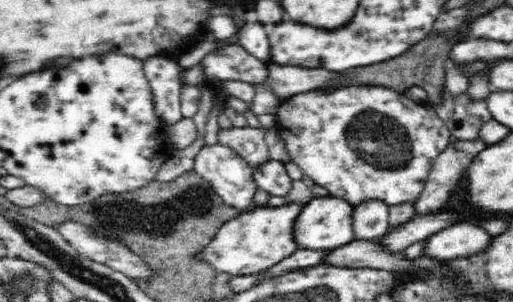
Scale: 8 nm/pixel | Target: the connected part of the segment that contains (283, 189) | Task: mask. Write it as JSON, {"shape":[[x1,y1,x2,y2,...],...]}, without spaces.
{"shape":[[267,160,259,168,252,168,252,171,257,189,275,197,287,197,291,191,293,181,279,160]]}

